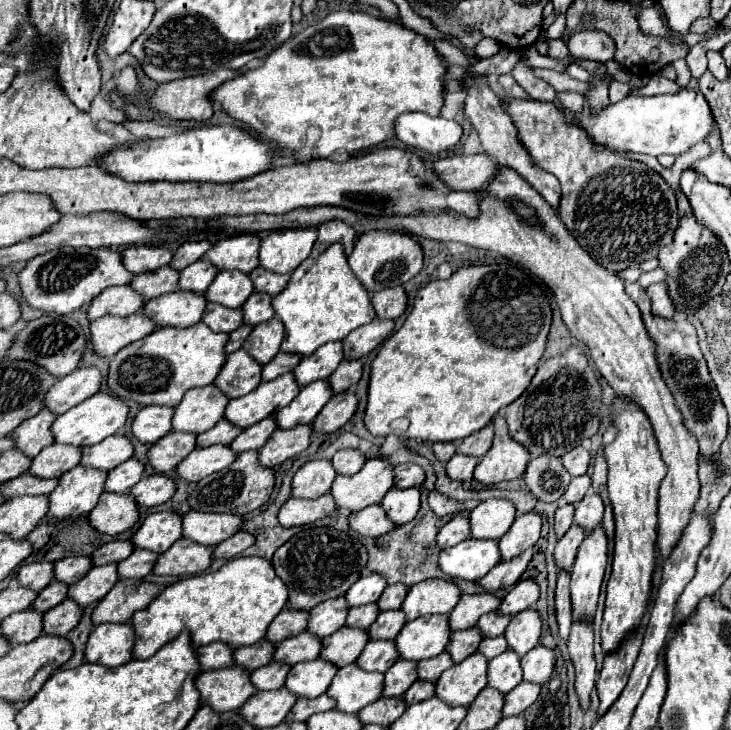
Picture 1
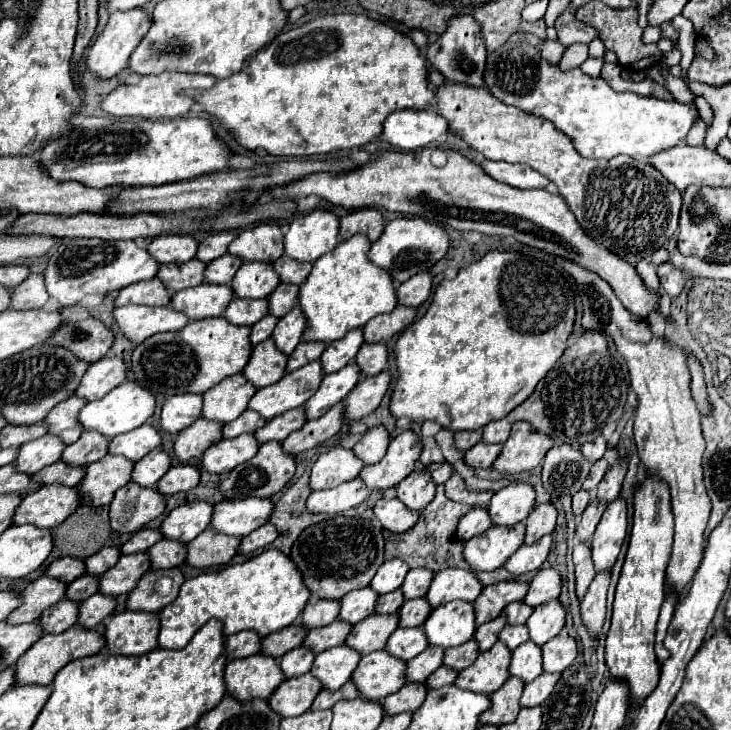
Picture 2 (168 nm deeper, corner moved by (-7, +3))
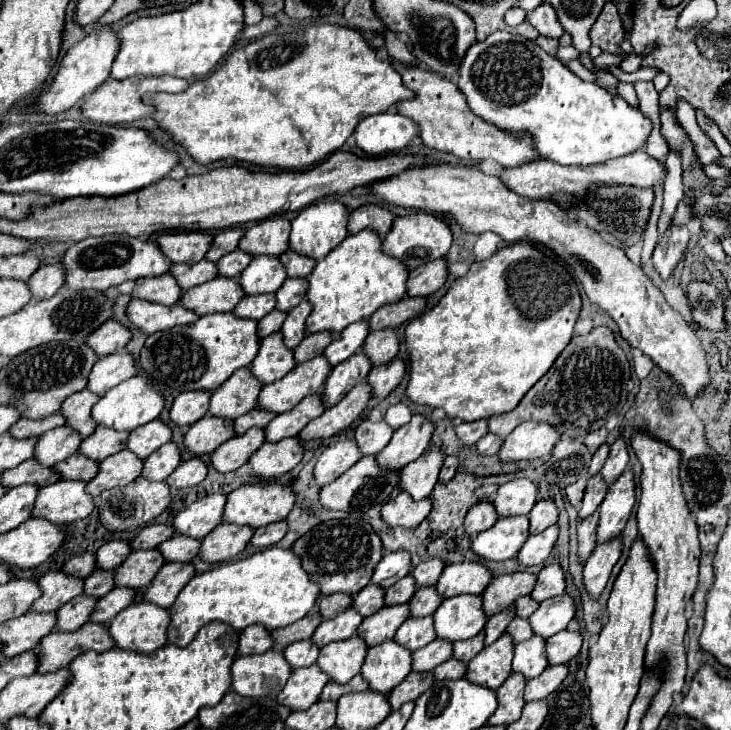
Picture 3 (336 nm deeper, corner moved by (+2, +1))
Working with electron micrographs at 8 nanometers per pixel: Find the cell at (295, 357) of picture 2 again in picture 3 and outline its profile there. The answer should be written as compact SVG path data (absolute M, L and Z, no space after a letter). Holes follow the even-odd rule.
M322 331L322 335L308 335L296 349L294 349L294 359L296 363L304 363L308 359L314 359L316 355L322 355L324 349L330 345L332 335L326 335L326 331Z

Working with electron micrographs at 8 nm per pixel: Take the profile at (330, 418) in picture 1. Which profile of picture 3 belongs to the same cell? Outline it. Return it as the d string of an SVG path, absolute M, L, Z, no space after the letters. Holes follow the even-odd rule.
M394 357L390 363L372 367L368 375L368 383L372 385L372 395L378 399L384 399L392 389L396 389L406 373L406 363L400 357Z

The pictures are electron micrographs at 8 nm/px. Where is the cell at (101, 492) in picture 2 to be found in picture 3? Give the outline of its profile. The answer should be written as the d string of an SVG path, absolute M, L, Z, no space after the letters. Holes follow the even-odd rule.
M122 449L110 457L106 457L104 461L100 461L100 471L98 475L88 483L86 491L98 499L100 493L104 489L112 489L112 487L124 487L128 483L132 483L136 477L142 475L142 467L144 461L138 459L132 451Z

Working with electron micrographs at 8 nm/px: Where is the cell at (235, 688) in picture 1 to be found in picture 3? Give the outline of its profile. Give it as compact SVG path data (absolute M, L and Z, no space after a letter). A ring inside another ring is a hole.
M280 647L262 655L236 657L232 665L232 691L244 697L276 697L290 673L292 669L284 661Z

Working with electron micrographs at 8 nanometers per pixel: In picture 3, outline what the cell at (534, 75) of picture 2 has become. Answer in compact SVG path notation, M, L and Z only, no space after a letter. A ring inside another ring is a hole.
M496 31L486 41L476 41L466 51L458 69L458 89L464 93L474 115L512 135L530 133L538 157L556 161L560 165L594 165L634 153L646 145L646 139L652 131L650 121L640 109L630 107L622 97L610 95L596 83L578 79L556 57L542 51L536 41L528 41L506 31Z

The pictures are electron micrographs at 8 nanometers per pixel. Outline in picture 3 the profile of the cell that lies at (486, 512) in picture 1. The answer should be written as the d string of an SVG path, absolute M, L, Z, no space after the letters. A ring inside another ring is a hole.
M514 479L500 485L494 505L500 517L512 515L528 515L536 503L538 487L530 479Z

